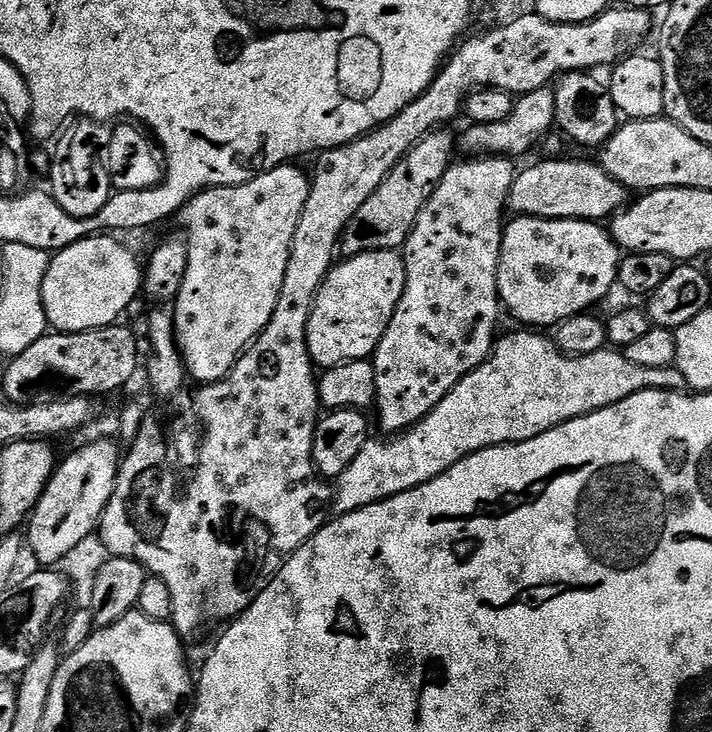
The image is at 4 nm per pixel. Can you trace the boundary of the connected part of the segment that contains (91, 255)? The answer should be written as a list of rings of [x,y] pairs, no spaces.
[[[93,234],[52,256],[42,282],[49,325],[57,332],[89,332],[117,323],[142,292],[142,264],[112,234]]]

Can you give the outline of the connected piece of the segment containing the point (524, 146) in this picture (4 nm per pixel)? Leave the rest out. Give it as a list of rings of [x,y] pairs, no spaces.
[[[551,87],[539,88],[519,97],[513,103],[512,113],[505,120],[490,122],[489,124],[472,124],[464,133],[459,133],[458,148],[465,157],[483,158],[485,156],[502,156],[517,158],[524,156],[539,140],[548,136],[556,124],[555,94]]]

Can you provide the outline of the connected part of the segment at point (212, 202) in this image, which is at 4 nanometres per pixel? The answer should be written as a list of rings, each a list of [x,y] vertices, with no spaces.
[[[291,163],[280,165],[273,172],[261,172],[255,176],[249,184],[239,184],[229,188],[207,188],[192,197],[178,213],[178,220],[184,223],[183,235],[188,241],[188,269],[186,270],[186,282],[182,282],[182,290],[174,301],[174,315],[176,317],[176,345],[180,348],[180,356],[184,360],[184,366],[189,377],[192,376],[201,385],[213,384],[224,380],[232,373],[232,367],[244,354],[245,348],[259,336],[260,332],[268,325],[274,310],[278,306],[278,294],[282,290],[282,282],[286,278],[286,262],[290,262],[290,250],[294,242],[294,230],[298,230],[298,218],[302,218],[302,210],[306,206],[310,176],[300,168],[292,168]]]

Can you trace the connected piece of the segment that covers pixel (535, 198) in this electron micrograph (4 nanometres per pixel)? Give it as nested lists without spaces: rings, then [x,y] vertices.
[[[540,160],[529,168],[521,167],[517,171],[516,181],[508,195],[507,211],[516,216],[551,220],[604,222],[625,207],[629,196],[629,189],[619,184],[599,163],[592,161],[591,164],[588,160]]]

